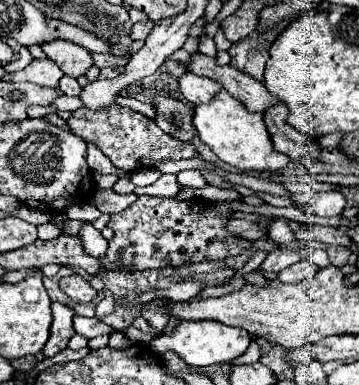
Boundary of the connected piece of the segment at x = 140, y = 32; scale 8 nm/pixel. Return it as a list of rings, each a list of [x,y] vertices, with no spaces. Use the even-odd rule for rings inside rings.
[[[153,21],[135,23],[135,25],[133,25],[133,31],[131,31],[131,37],[133,37],[133,39],[145,39],[151,29],[153,29]]]

